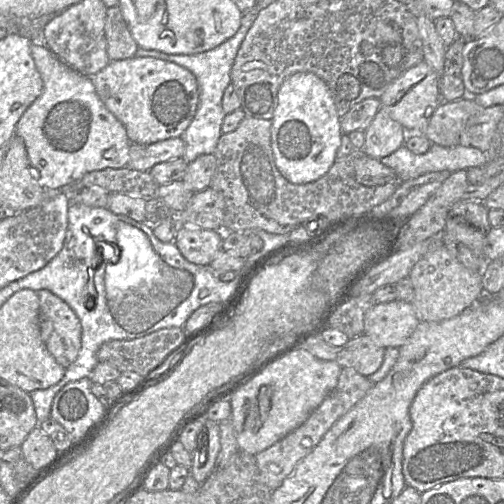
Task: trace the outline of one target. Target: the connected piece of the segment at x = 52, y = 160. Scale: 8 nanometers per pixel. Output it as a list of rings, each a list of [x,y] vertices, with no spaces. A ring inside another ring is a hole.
[[[42,41],[32,43],[31,55],[41,75],[43,91],[19,119],[15,135],[25,144],[39,184],[52,193],[68,188],[86,173],[127,166],[131,142],[126,129],[97,95],[92,77],[70,68]],[[109,150],[116,152],[114,160],[105,158],[104,153]]]

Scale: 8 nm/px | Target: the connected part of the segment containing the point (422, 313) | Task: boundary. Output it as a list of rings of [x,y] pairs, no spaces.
[[[444,245],[424,255],[413,266],[408,277],[414,288],[411,303],[420,322],[442,321],[457,316],[483,294],[481,272],[466,268]]]

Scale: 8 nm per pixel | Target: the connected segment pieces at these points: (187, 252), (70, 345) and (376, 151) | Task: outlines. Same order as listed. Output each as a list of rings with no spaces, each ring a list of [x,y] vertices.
[[[180,224],[174,244],[189,262],[199,266],[210,266],[216,254],[222,250],[222,240],[222,231]]]
[[[49,290],[35,291],[39,298],[41,339],[55,360],[68,368],[77,358],[82,326],[71,307]]]
[[[381,106],[369,127],[365,130],[365,141],[362,150],[366,155],[372,158],[381,159],[392,154],[399,147],[404,145],[406,139],[407,131],[405,128],[398,121],[393,120],[388,112]]]

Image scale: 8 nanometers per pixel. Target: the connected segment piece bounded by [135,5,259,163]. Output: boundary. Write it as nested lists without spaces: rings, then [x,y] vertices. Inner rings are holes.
[[[256,5],[253,9],[244,13],[241,19],[241,26],[236,34],[209,51],[192,55],[165,54],[157,50],[145,50],[143,48],[138,48],[136,51],[136,57],[153,57],[174,62],[189,70],[197,80],[199,89],[198,108],[192,122],[181,135],[181,138],[185,143],[183,159],[187,163],[193,162],[201,155],[213,154],[216,149],[218,140],[222,135],[221,126],[226,116],[226,113],[222,108],[222,97],[226,87],[231,83],[230,74],[237,52],[249,28],[253,24],[258,11]]]

